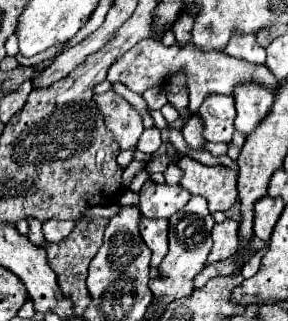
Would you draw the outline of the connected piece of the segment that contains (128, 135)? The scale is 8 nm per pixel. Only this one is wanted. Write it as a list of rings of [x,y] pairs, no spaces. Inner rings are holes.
[[[115,91],[95,95],[99,109],[105,115],[107,129],[115,135],[121,149],[133,149],[143,133],[141,115]]]

